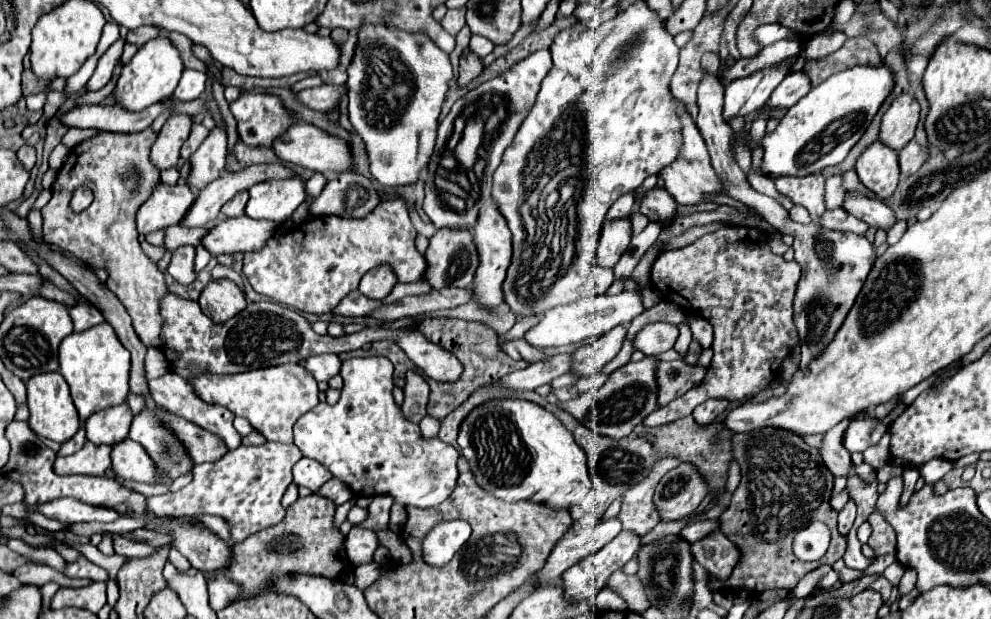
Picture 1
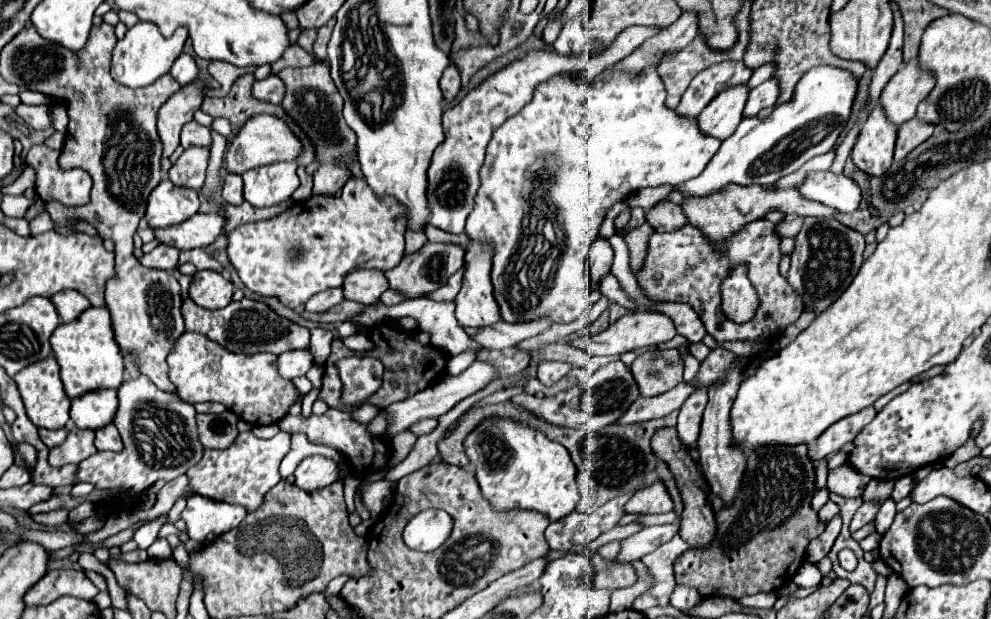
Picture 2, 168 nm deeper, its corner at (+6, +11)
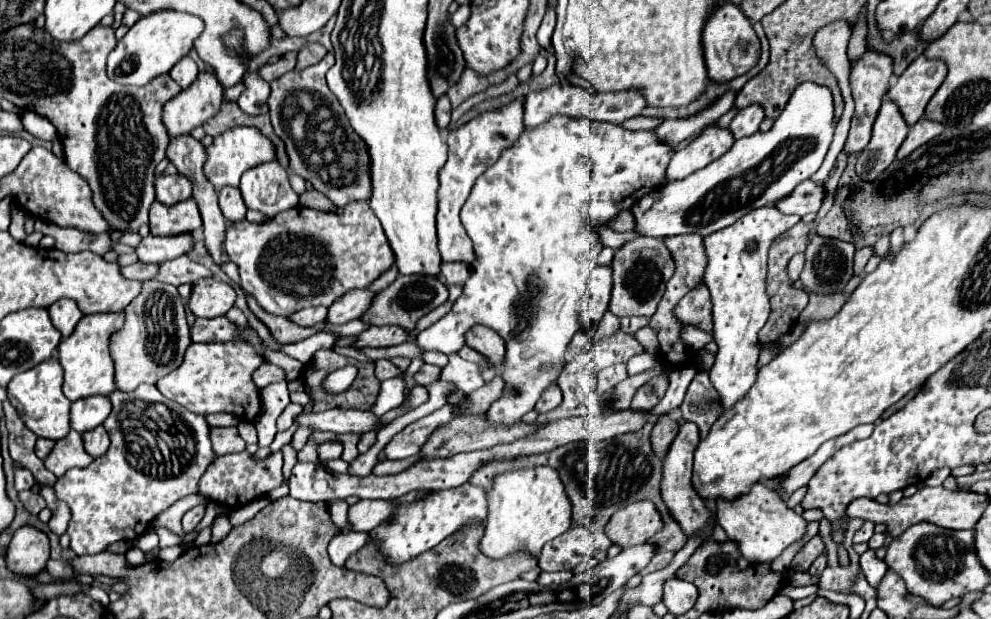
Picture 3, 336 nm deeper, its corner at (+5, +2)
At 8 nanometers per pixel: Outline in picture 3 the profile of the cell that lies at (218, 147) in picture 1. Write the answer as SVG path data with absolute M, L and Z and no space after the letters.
M159 175L155 179L155 199L163 205L175 205L191 197L191 181L175 175Z

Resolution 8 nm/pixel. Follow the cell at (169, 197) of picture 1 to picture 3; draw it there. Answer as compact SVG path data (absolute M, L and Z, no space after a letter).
M193 199L175 205L153 203L149 209L149 229L153 235L179 235L193 233L201 227L201 215Z

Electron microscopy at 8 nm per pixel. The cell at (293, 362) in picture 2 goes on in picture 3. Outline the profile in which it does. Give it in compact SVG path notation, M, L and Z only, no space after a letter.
M263 363L259 369L255 369L255 373L253 373L253 383L259 387L259 389L263 389L263 387L267 387L269 383L275 383L275 381L283 381L285 379L285 373L277 367L277 365L273 365L273 363Z

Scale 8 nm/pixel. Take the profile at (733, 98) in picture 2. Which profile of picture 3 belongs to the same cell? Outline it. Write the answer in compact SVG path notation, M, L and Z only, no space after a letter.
M717 125L707 127L701 137L671 157L665 171L667 181L685 179L693 171L707 167L711 161L715 161L715 157L721 157L727 149L731 149L733 141L735 139L727 129L719 129Z

